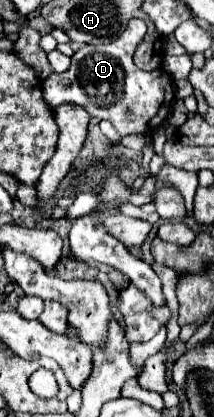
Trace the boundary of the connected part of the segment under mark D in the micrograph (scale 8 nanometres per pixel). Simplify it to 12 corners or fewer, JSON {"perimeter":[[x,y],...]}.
{"perimeter":[[142,19],[108,45],[84,45],[42,83],[120,135],[164,123],[174,87],[134,65]]}

